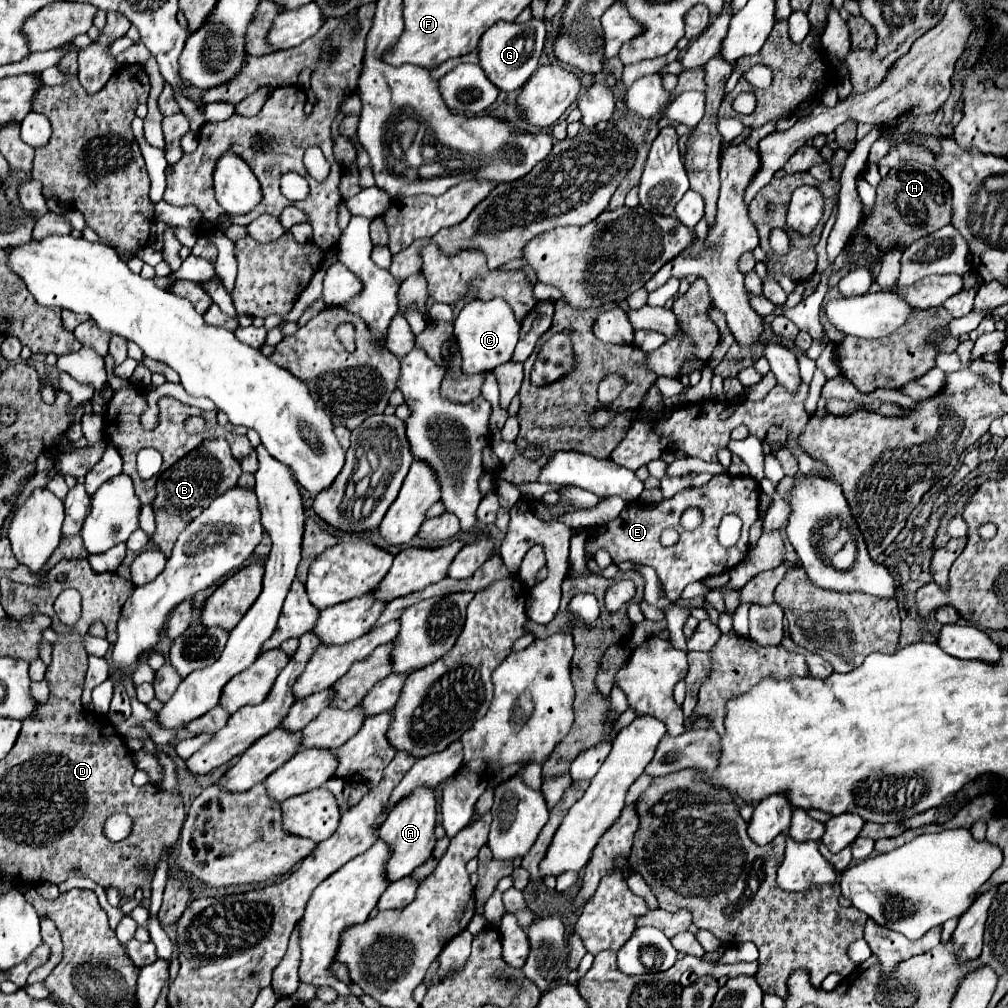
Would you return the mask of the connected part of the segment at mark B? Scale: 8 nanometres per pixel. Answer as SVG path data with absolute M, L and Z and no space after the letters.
M222 437L206 439L204 443L200 443L200 447L184 455L184 459L176 461L170 469L160 473L156 483L158 495L152 503L152 509L156 515L156 533L152 537L154 545L160 547L160 551L168 557L178 539L178 533L196 515L200 515L202 509L214 501L214 497L222 495L228 487L236 487L240 475L242 475L240 463L232 457L228 441Z

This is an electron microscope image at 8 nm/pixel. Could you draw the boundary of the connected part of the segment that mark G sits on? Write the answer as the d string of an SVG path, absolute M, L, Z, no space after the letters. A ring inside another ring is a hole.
M530 19L526 23L498 21L480 39L480 67L498 89L516 91L536 71L544 47L544 37L546 37L546 25L540 19Z

